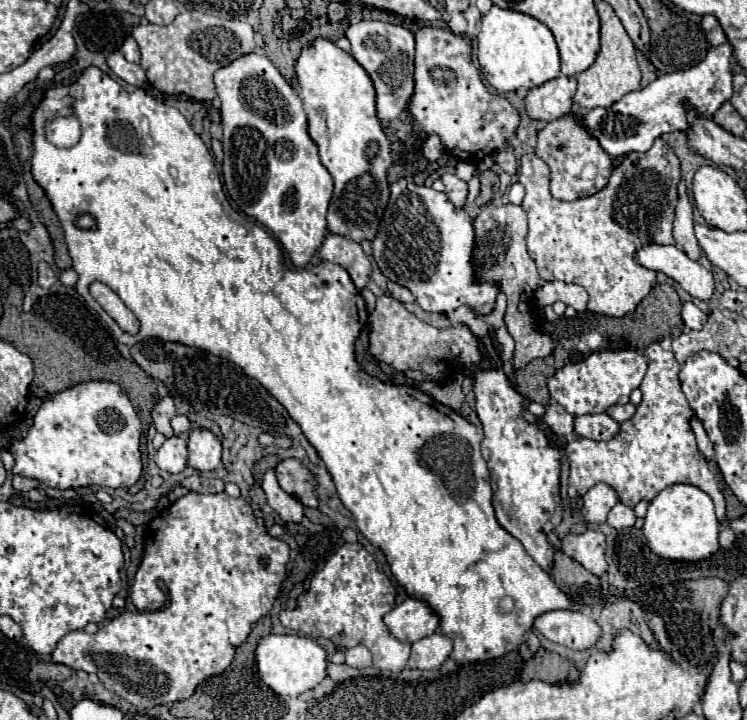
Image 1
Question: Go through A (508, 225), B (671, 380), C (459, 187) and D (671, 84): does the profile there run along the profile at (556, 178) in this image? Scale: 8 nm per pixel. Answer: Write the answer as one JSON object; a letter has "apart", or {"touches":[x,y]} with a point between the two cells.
{"A":"apart","B":"apart","C":"apart","D":{"touches":[594,139]}}

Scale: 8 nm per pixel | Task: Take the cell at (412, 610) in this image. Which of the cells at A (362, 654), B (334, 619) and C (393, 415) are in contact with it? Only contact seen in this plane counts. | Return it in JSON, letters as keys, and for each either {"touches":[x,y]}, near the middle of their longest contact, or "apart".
{"A":"apart","B":{"touches":[389,630]},"C":{"touches":[429,608]}}

